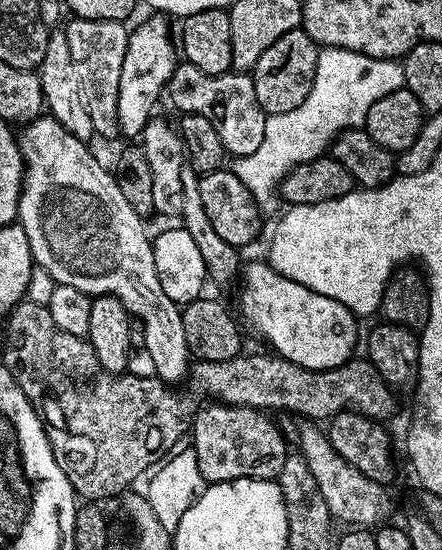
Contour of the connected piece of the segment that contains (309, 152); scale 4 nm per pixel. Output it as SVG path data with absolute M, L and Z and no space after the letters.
M320 48L314 86L310 86L306 102L294 106L294 110L286 110L286 114L268 116L266 134L262 134L258 150L233 159L230 170L238 179L248 182L251 176L263 174L264 164L293 168L325 155L341 132L363 125L366 114L370 114L370 106L374 106L378 98L386 98L386 94L402 87L404 65L399 59L383 60L345 48Z

